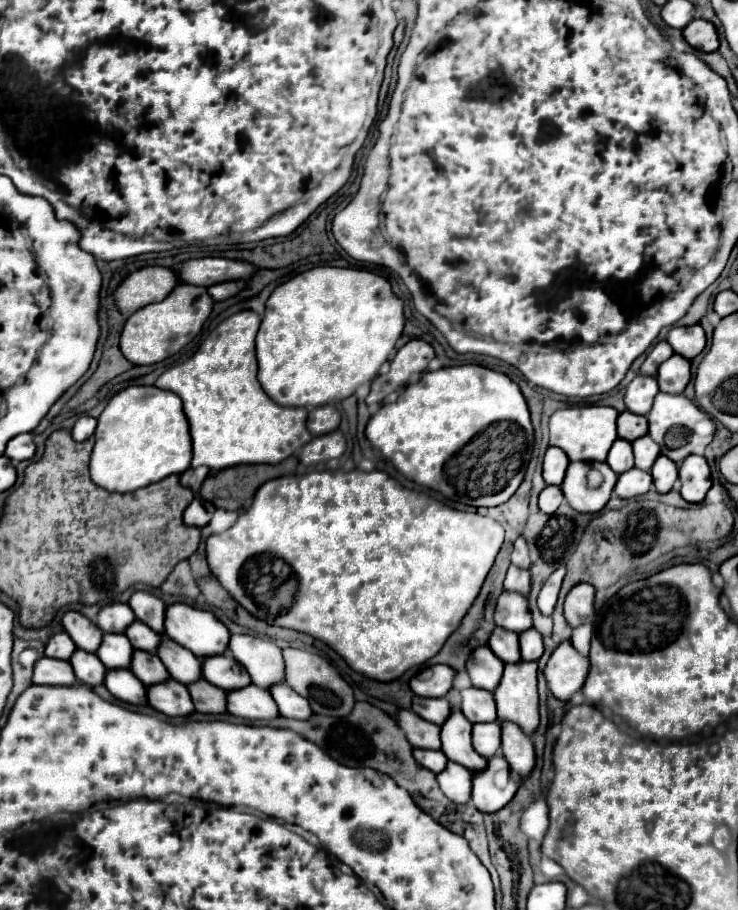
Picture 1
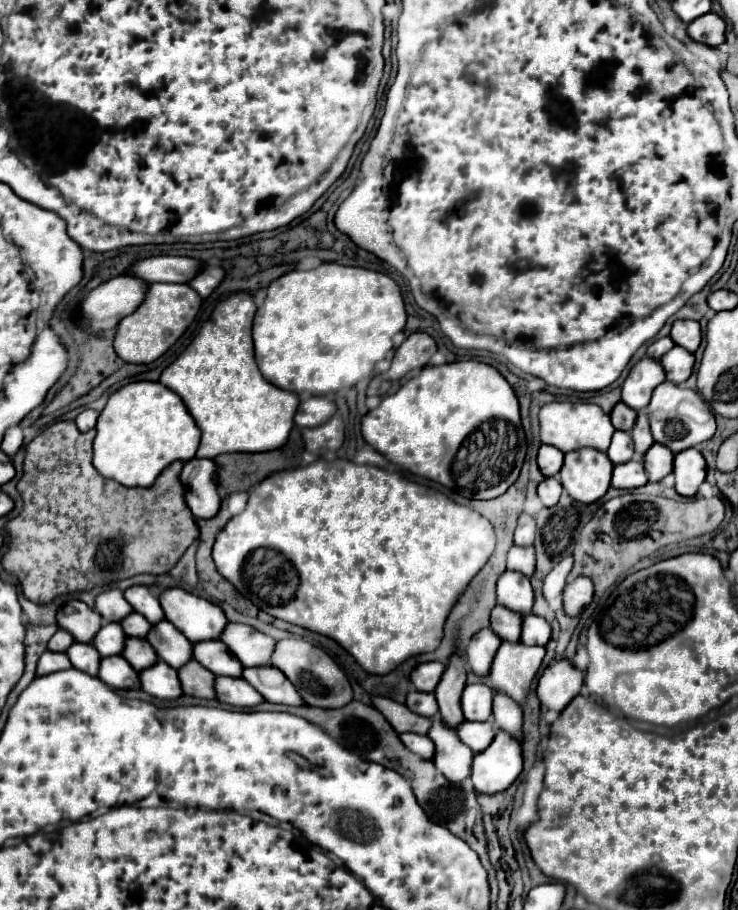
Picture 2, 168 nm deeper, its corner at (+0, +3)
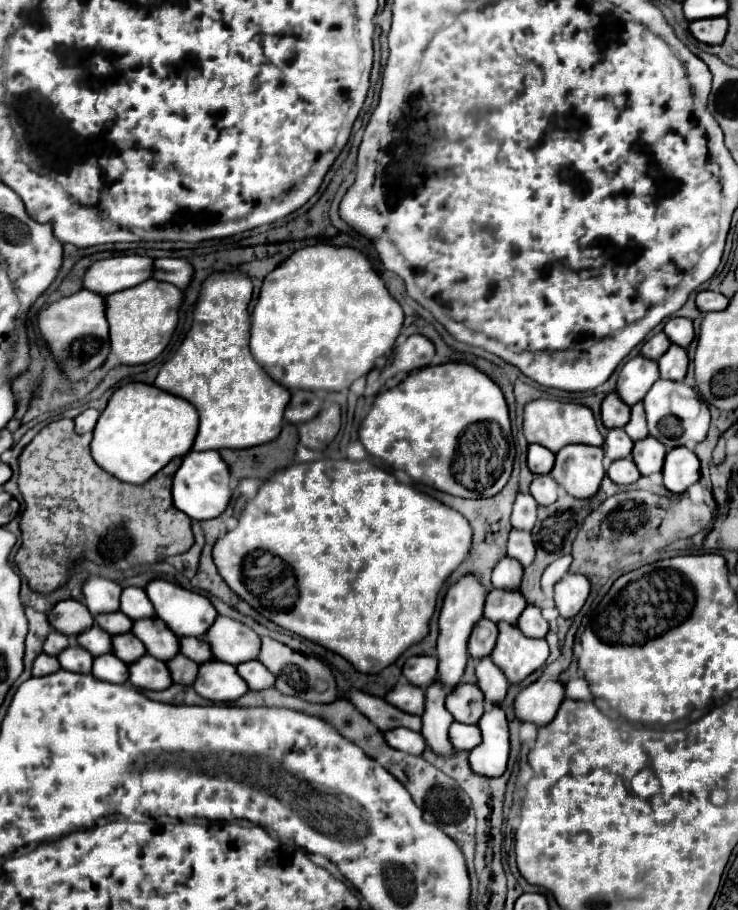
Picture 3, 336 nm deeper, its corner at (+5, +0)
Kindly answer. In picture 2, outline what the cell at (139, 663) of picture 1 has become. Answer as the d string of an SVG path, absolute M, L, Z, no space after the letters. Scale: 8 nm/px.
M128 637L128 639L126 639L126 647L124 647L122 657L124 657L138 673L158 663L158 657L156 657L152 645L148 645L146 639L136 639L136 637Z

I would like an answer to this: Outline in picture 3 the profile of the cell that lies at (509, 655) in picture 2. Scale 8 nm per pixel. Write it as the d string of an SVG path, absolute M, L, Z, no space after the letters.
M497 624L499 636L491 652L493 662L503 670L511 684L519 684L549 658L545 640L531 640L513 624Z

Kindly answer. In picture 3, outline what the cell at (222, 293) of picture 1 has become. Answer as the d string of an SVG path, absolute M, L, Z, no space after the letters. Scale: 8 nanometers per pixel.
M159 258L155 260L155 278L163 282L171 282L173 286L185 290L191 282L191 264L175 258Z

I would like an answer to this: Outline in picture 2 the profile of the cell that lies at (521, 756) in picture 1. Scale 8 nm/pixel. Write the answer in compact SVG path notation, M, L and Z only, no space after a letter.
M496 693L494 695L494 709L492 709L494 721L498 729L508 731L508 735L516 737L516 741L524 741L524 733L522 733L522 725L524 725L524 715L518 703L514 703L508 695Z

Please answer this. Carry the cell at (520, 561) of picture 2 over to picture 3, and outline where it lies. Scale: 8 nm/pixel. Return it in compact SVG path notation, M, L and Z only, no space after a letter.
M513 528L509 534L507 556L517 558L527 568L535 558L535 544L533 544L531 532L519 532L517 528Z

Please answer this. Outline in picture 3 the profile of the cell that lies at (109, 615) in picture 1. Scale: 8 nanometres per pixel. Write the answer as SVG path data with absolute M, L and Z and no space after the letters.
M89 576L83 584L83 596L85 596L85 606L93 616L97 614L107 614L107 612L117 612L119 610L119 596L121 596L121 586L109 578L103 576Z

